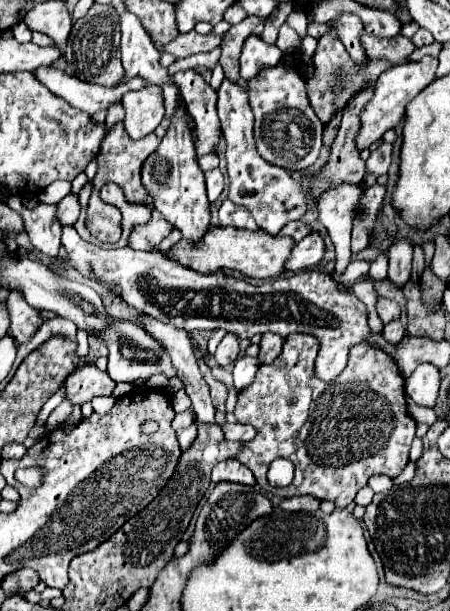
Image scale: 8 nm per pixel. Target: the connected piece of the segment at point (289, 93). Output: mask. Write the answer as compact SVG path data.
M287 53L275 67L263 67L247 81L247 93L255 115L257 151L267 163L287 171L303 171L311 167L321 151L323 123L309 105L305 83L293 53Z

